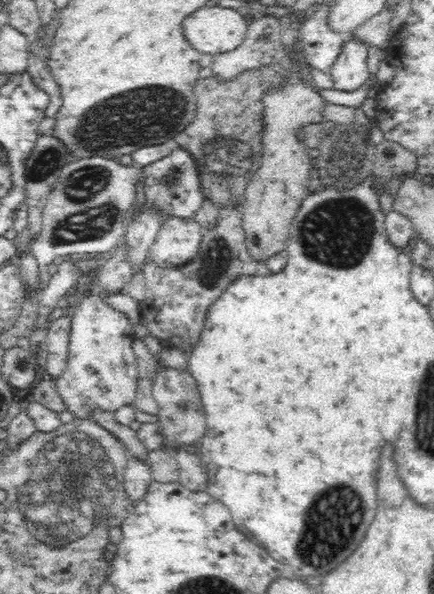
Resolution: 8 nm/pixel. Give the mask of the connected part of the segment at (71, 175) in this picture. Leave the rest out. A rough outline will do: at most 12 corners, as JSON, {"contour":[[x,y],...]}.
{"contour":[[62,167],[28,249],[42,292],[58,256],[122,243],[144,167]]}

